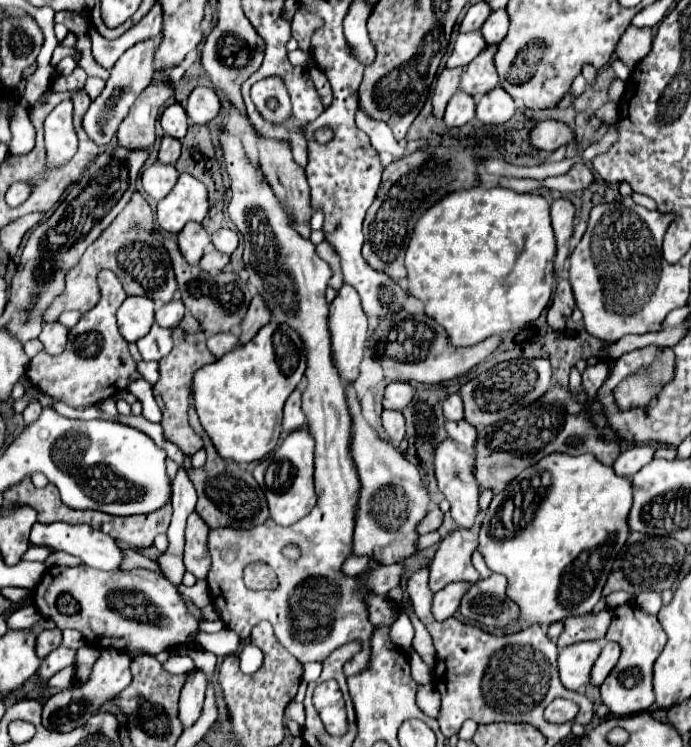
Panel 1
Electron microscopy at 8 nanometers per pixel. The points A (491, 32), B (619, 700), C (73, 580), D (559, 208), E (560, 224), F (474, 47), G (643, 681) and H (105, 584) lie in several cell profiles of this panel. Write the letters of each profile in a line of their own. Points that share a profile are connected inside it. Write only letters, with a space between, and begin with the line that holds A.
A
B G
C H
D E
F

